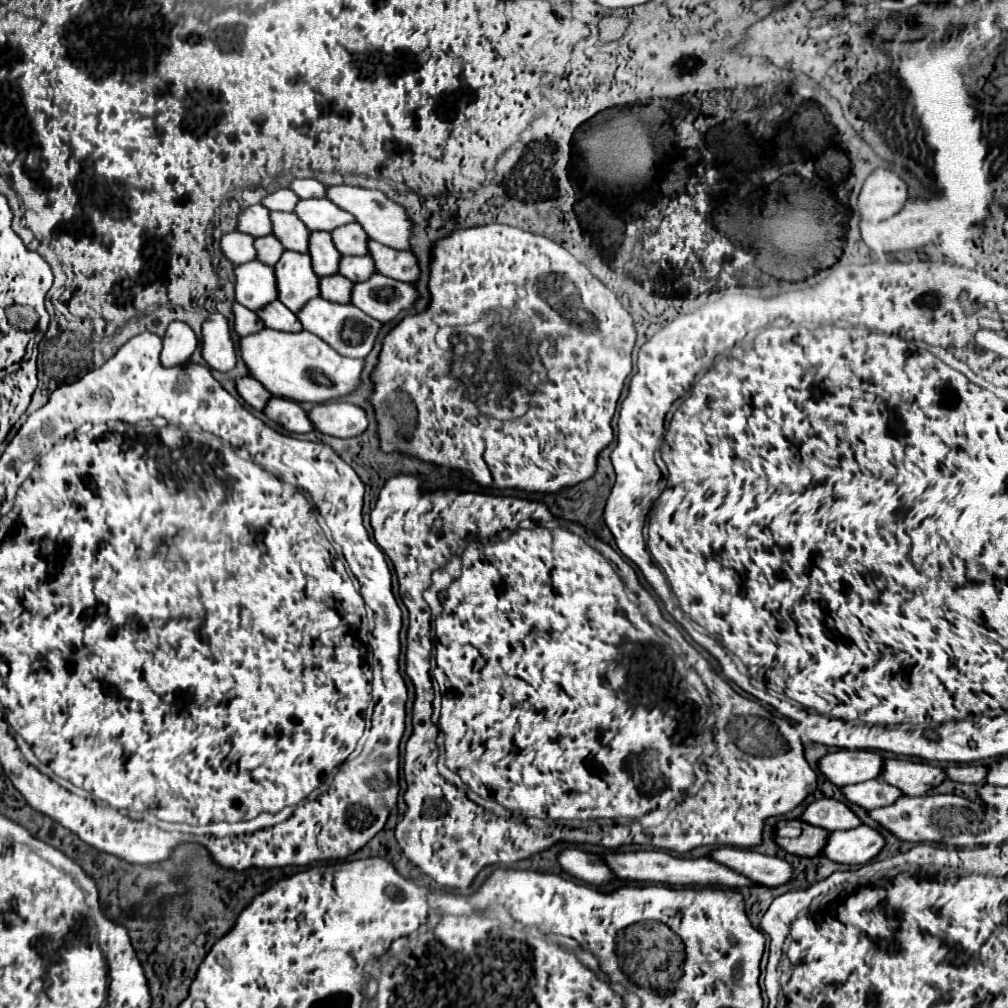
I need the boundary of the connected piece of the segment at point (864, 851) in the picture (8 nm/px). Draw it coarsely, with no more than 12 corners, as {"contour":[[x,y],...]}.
{"contour":[[858,826],[830,832],[824,856],[840,864],[866,864],[886,840]]}

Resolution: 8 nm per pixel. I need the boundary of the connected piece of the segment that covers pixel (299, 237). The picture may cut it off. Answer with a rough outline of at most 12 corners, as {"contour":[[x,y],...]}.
{"contour":[[272,212],[286,250],[308,252],[310,230],[294,212]]}

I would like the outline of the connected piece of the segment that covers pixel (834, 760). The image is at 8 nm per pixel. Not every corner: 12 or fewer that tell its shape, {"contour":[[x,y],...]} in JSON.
{"contour":[[838,750],[820,760],[836,786],[874,780],[884,758],[874,750]]}

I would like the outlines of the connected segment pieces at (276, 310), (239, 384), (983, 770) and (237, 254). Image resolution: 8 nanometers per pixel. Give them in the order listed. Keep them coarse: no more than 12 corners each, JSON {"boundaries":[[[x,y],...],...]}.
{"boundaries":[[[280,300],[256,314],[268,328],[300,332],[302,322]],[[250,376],[238,378],[242,400],[256,410],[268,406],[272,394]],[[950,764],[950,780],[982,784],[988,774],[984,764]],[[252,234],[222,238],[224,256],[238,266],[256,258]]]}

